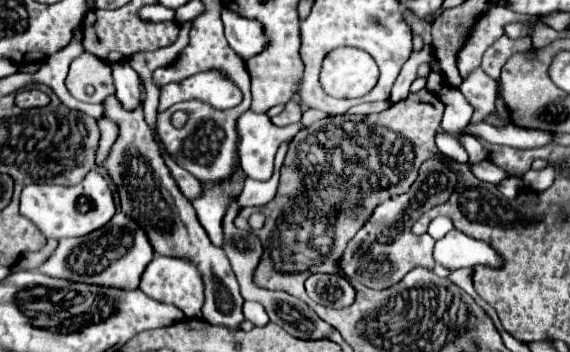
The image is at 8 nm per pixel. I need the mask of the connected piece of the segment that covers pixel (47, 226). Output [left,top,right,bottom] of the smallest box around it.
[20,170,116,238]

